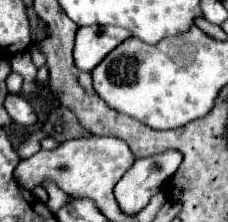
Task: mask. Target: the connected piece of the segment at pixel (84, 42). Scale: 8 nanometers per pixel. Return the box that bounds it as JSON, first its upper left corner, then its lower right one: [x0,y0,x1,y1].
[74,27,130,71]

